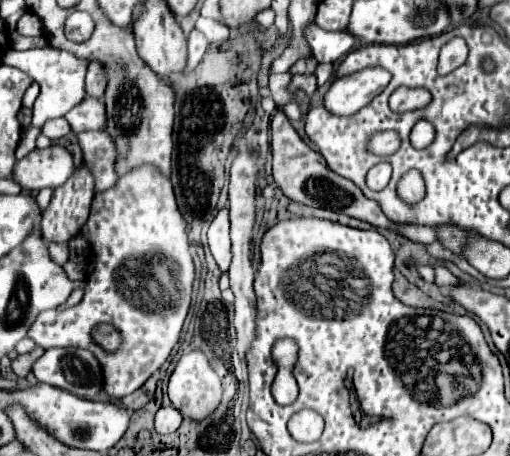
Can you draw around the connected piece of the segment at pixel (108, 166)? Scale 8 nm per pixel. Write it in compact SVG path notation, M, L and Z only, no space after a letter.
M104 131L78 133L80 147L84 151L86 167L90 167L96 179L96 191L106 191L116 183L114 163L118 161L118 151L114 151L114 141Z

